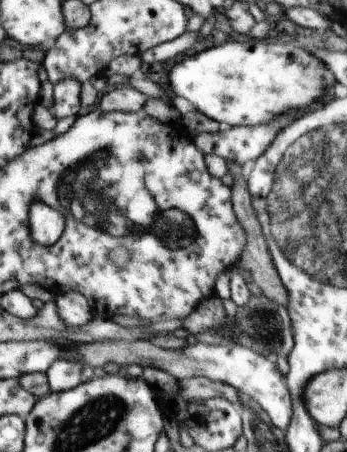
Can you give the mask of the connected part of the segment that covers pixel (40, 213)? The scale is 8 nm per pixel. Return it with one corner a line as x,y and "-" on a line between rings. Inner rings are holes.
36,200
30,206
30,230
39,245
52,246
63,237
65,231
64,213

